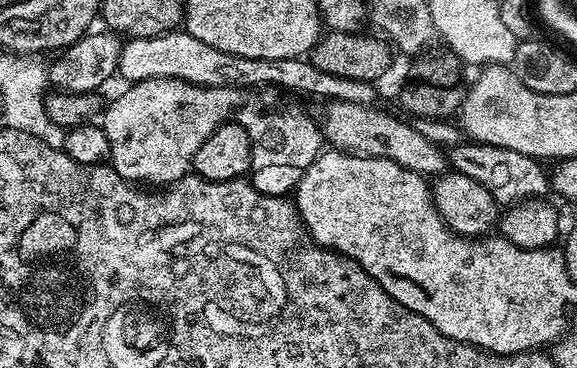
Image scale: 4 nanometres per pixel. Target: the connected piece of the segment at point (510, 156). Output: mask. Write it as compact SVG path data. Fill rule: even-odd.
M464 140L460 145L451 147L446 158L453 171L478 180L478 184L482 184L482 188L486 188L486 192L490 192L490 196L494 196L494 200L504 208L514 206L517 202L543 199L550 190L549 175L540 167L543 165L537 159L510 148Z

